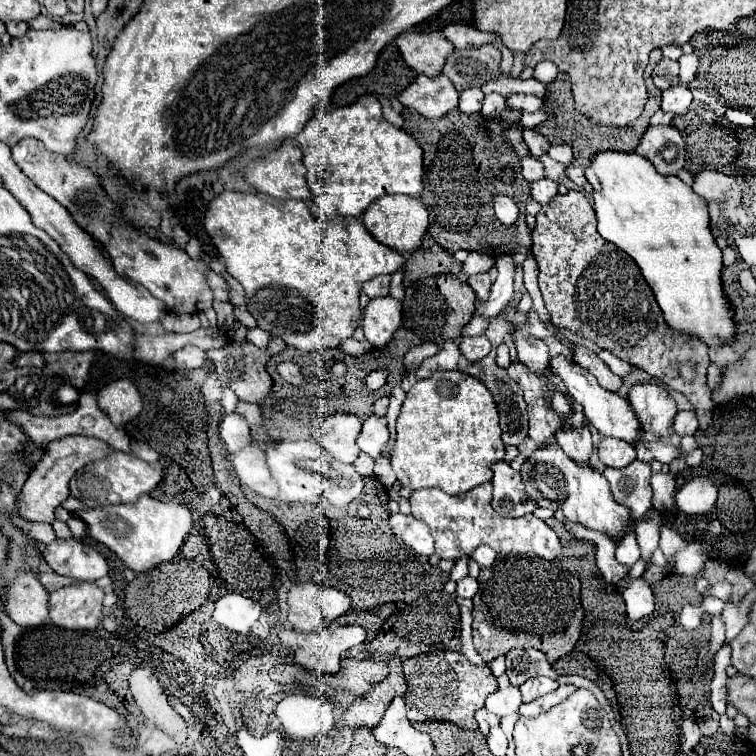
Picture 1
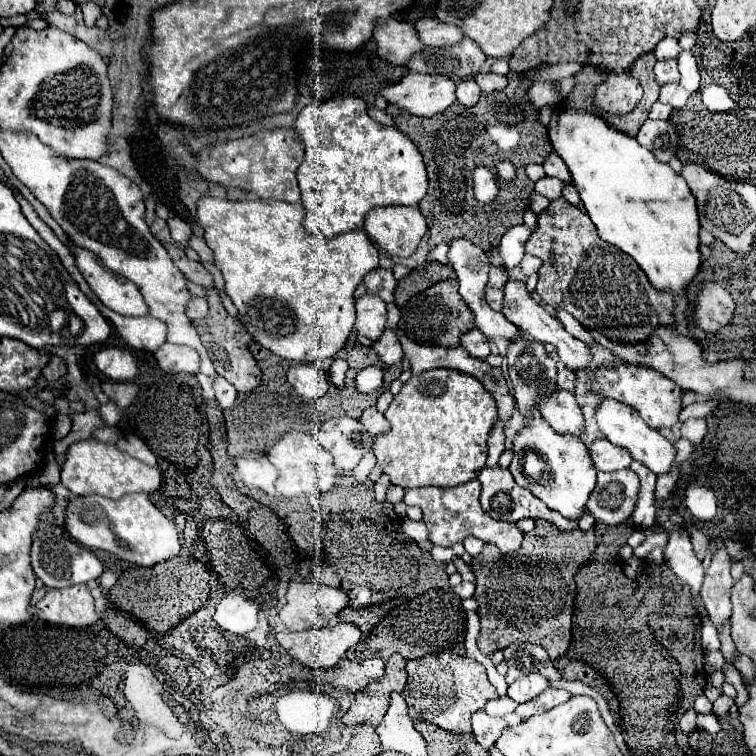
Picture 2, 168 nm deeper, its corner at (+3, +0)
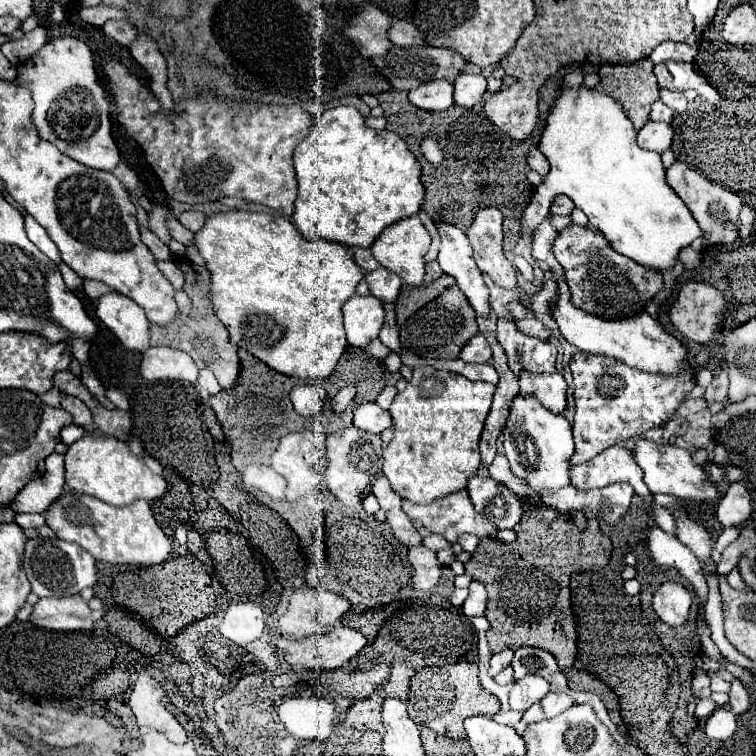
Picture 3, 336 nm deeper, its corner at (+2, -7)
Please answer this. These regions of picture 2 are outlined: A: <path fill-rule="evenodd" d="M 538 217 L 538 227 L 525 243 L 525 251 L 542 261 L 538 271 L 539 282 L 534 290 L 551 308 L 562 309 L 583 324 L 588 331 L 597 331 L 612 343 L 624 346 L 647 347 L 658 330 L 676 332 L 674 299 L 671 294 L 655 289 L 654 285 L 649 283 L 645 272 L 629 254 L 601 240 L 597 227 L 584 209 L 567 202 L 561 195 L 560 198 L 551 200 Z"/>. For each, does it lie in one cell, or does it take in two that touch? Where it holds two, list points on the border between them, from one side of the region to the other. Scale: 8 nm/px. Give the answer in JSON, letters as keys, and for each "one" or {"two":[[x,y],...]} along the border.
{"A":"one"}

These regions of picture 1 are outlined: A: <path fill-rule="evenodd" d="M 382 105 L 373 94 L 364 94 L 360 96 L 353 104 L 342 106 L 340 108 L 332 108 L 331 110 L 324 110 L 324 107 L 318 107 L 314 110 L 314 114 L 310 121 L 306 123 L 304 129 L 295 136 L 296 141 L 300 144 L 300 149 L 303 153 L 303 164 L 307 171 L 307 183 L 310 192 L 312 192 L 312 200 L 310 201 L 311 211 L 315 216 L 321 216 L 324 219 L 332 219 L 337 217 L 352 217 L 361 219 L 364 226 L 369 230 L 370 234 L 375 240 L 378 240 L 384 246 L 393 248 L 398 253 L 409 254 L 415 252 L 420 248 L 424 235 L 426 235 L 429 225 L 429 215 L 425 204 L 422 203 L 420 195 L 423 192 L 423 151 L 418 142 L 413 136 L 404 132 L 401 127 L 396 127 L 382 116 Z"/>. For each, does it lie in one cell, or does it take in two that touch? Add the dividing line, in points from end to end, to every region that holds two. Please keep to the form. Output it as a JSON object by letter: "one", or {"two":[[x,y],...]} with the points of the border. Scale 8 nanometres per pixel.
{"A":{"two":[[418,197],[404,194],[381,195],[365,209],[360,216],[361,218]]}}

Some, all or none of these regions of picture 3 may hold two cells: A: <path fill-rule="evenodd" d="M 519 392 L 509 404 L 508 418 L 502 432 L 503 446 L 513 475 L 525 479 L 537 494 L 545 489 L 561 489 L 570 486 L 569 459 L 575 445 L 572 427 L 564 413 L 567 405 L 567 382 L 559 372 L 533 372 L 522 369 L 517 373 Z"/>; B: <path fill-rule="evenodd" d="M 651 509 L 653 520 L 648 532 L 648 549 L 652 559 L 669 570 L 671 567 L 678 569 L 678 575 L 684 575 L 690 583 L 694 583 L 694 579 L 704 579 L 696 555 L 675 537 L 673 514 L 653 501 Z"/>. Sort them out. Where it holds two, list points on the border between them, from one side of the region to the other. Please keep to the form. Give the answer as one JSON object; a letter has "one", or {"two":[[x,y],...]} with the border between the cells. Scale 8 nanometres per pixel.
{"A":{"two":[[519,392],[529,392],[548,409],[563,414]]},"B":{"two":[[653,519],[661,530],[674,536]]}}

